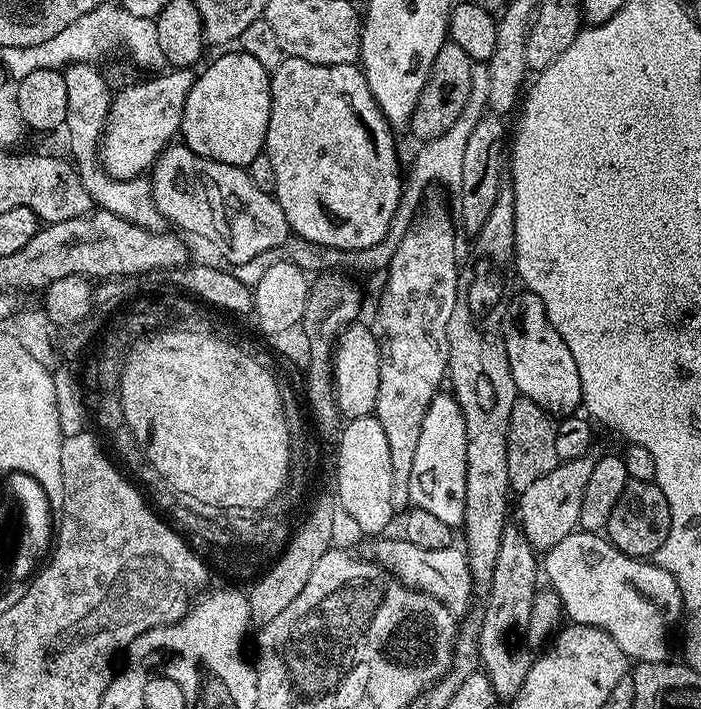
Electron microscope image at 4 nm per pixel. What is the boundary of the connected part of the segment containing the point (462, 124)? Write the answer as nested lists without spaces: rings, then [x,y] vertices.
[[[473,61],[470,74],[470,96],[467,99],[465,109],[458,116],[458,119],[449,130],[438,138],[430,139],[421,143],[419,150],[412,162],[410,176],[406,178],[404,192],[400,196],[398,210],[390,222],[390,228],[386,237],[376,246],[370,246],[362,250],[338,250],[336,247],[318,247],[316,243],[300,236],[290,234],[280,244],[278,258],[298,266],[309,274],[322,274],[331,270],[346,272],[346,269],[356,272],[380,272],[387,271],[390,262],[393,260],[393,252],[398,248],[402,238],[411,228],[412,217],[421,207],[420,196],[422,192],[432,183],[457,185],[462,178],[463,156],[466,155],[467,139],[471,131],[477,126],[481,117],[486,114],[490,96],[490,70],[487,61]]]

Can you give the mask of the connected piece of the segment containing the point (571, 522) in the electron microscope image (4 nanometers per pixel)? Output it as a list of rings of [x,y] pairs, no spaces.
[[[589,454],[577,460],[566,460],[557,468],[550,470],[543,478],[538,478],[526,490],[519,493],[520,529],[526,534],[526,542],[536,549],[537,553],[549,552],[562,538],[577,531],[582,514],[582,498],[586,494],[586,482],[590,482],[590,473],[593,472],[597,457]]]

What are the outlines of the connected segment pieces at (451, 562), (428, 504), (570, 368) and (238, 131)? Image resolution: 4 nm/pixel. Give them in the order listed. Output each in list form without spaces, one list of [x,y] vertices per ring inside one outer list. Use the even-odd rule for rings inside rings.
[[[380,538],[373,543],[377,544],[373,546],[372,552],[370,552],[371,559],[375,560],[381,568],[385,568],[387,572],[392,573],[396,579],[402,581],[407,588],[425,592],[430,598],[442,602],[442,606],[449,608],[453,616],[460,618],[465,615],[463,612],[472,604],[474,585],[470,574],[470,566],[468,565],[468,556],[464,553],[463,547],[453,546],[442,550],[422,550],[422,546],[414,546],[414,542],[403,538],[397,538],[397,540],[384,539],[388,538]]]
[[[441,394],[430,402],[426,418],[422,418],[422,434],[418,438],[418,451],[414,453],[414,470],[410,470],[409,501],[415,507],[435,514],[446,526],[459,529],[466,514],[466,422],[455,396]]]
[[[520,290],[517,296],[515,293],[508,301],[502,327],[506,358],[510,362],[510,374],[514,374],[517,393],[525,400],[538,402],[538,406],[553,418],[573,415],[582,404],[582,378],[578,378],[578,365],[574,363],[574,354],[570,354],[570,346],[566,346],[566,342],[562,342],[562,334],[554,330],[546,314],[546,306],[542,306],[542,298],[527,290]]]
[[[242,50],[235,51],[199,69],[190,94],[186,94],[179,135],[184,145],[202,158],[247,169],[248,164],[264,152],[266,130],[270,126],[272,81],[269,69],[264,68],[262,62]]]

